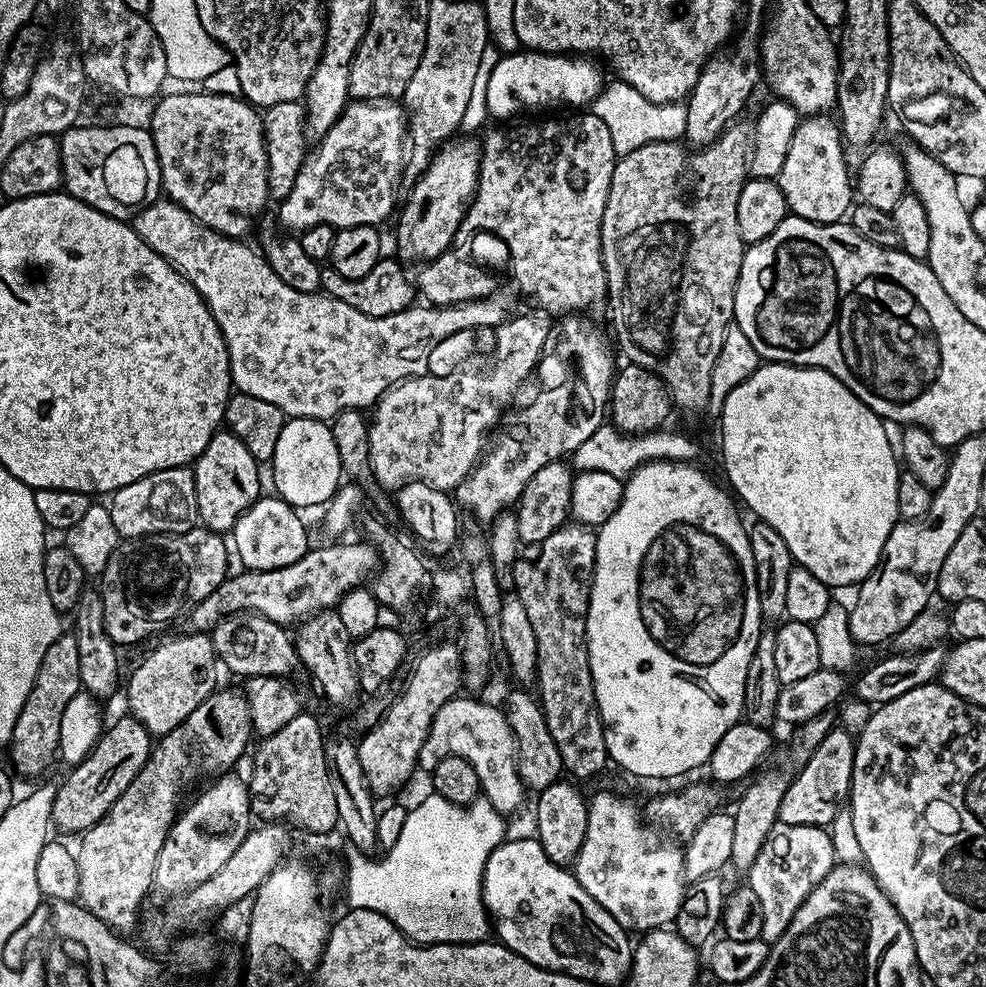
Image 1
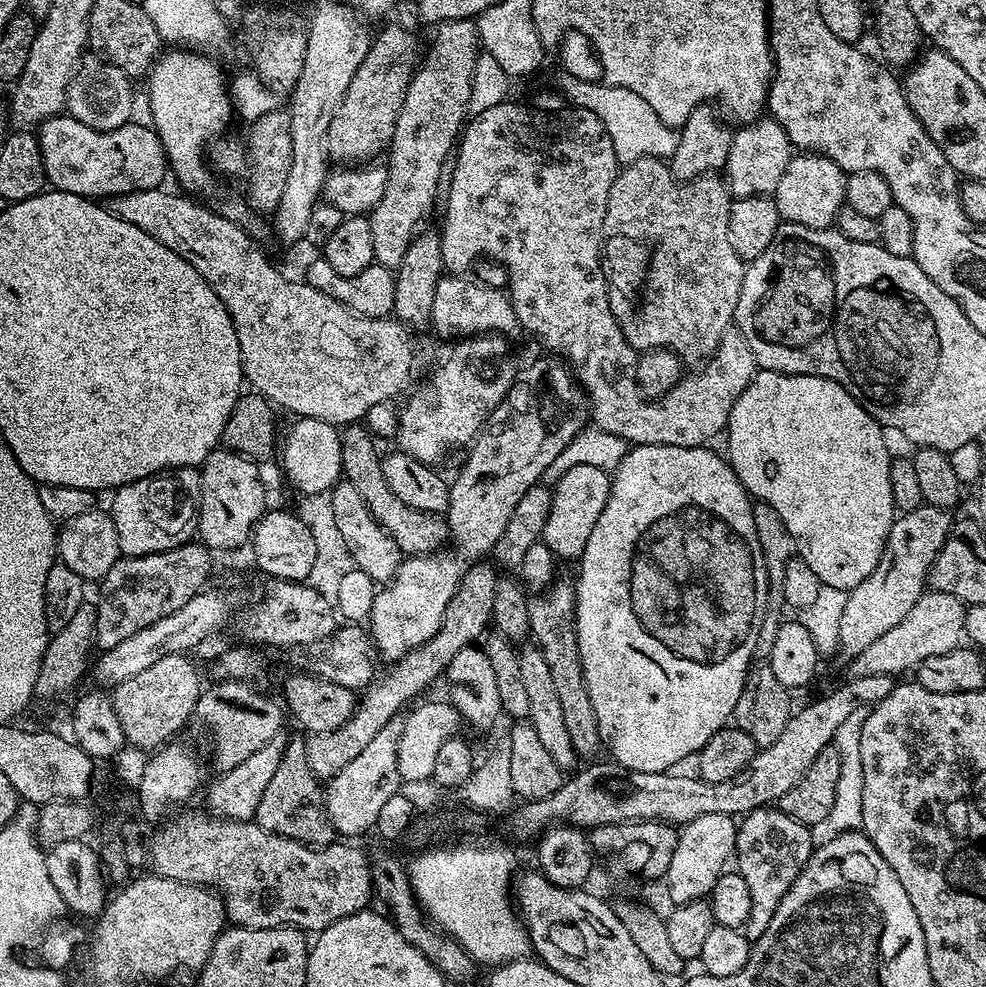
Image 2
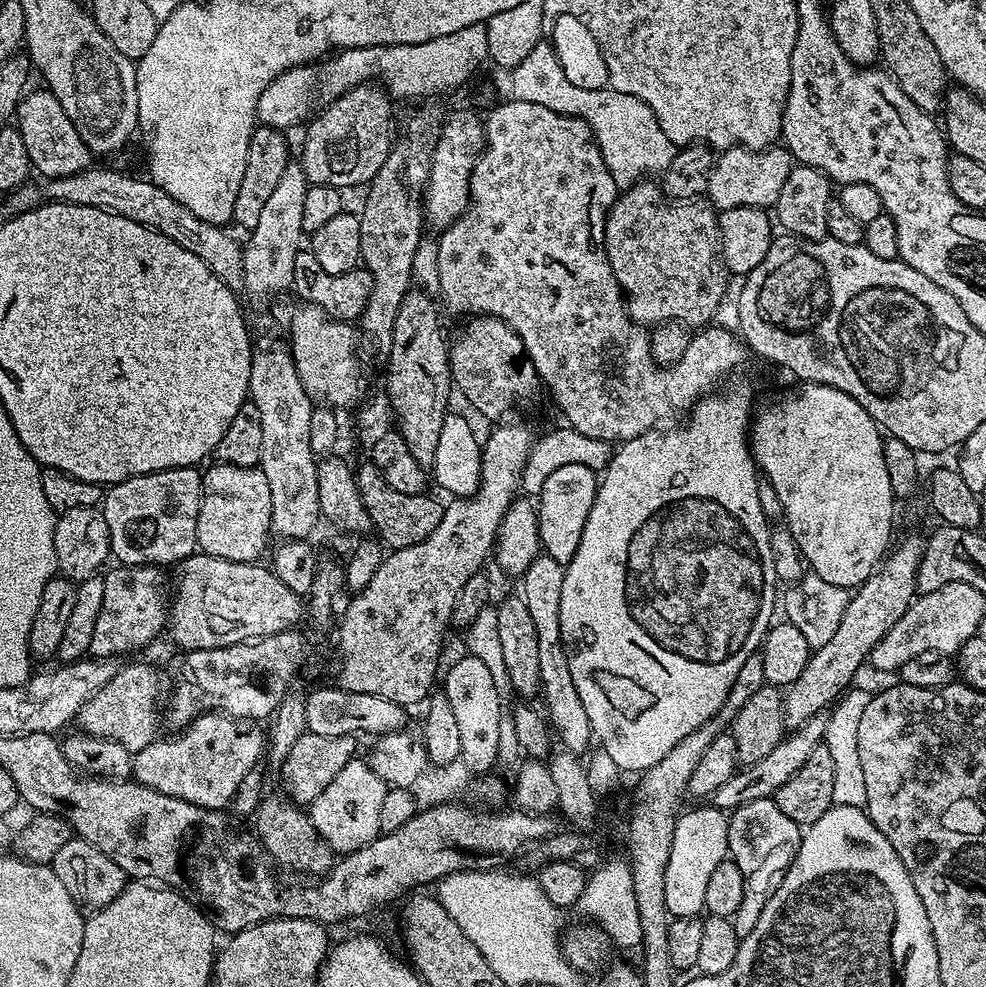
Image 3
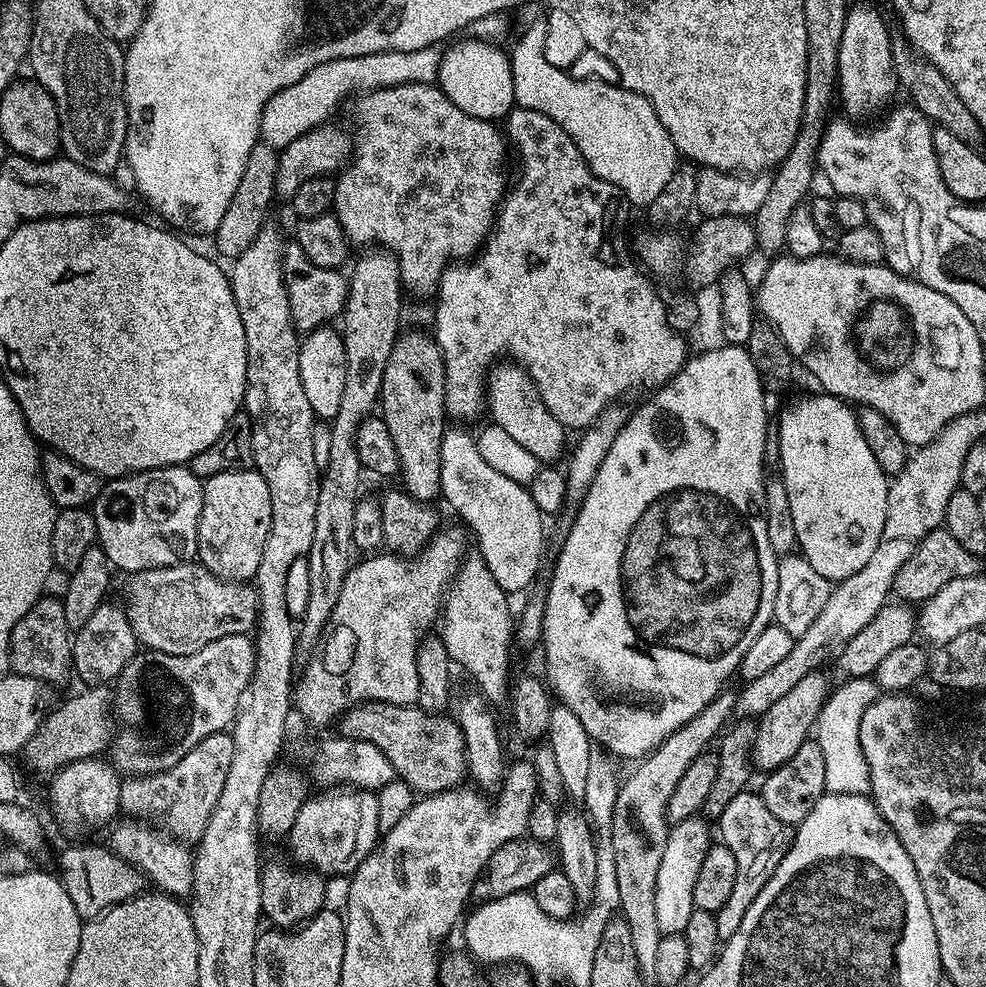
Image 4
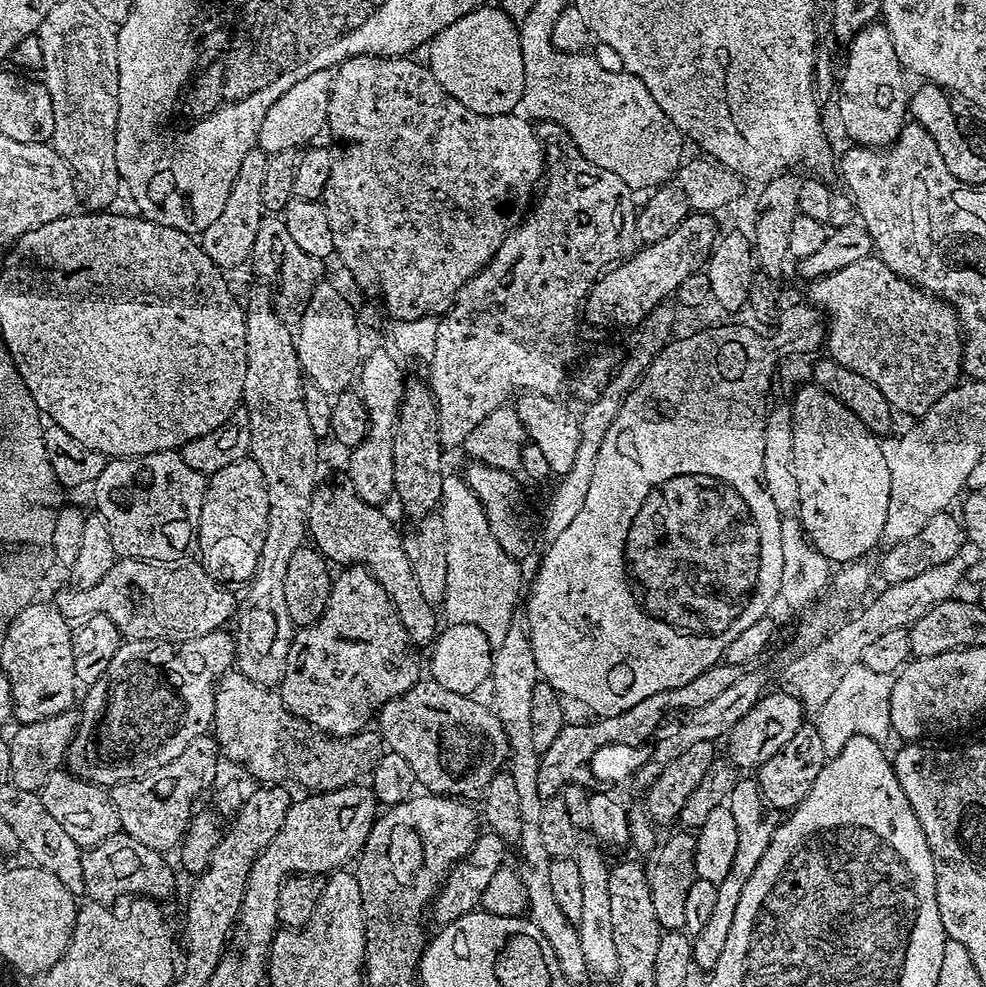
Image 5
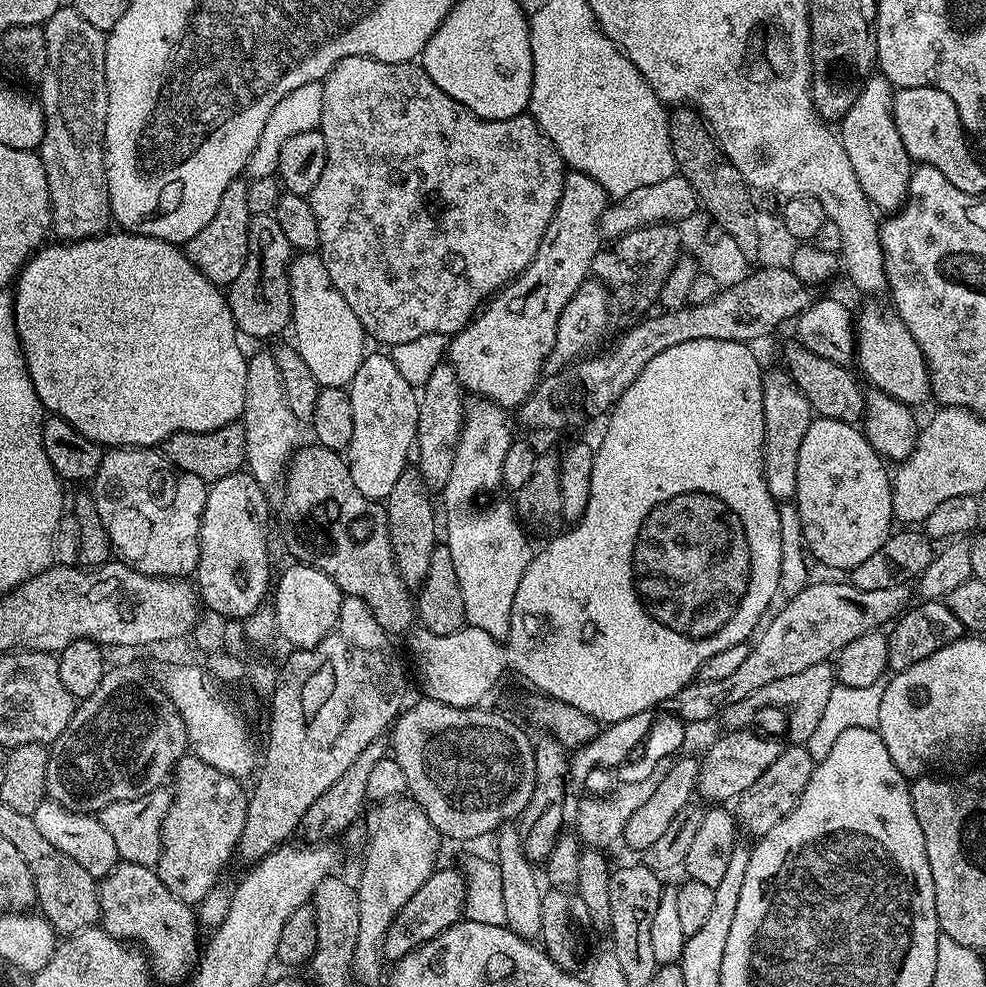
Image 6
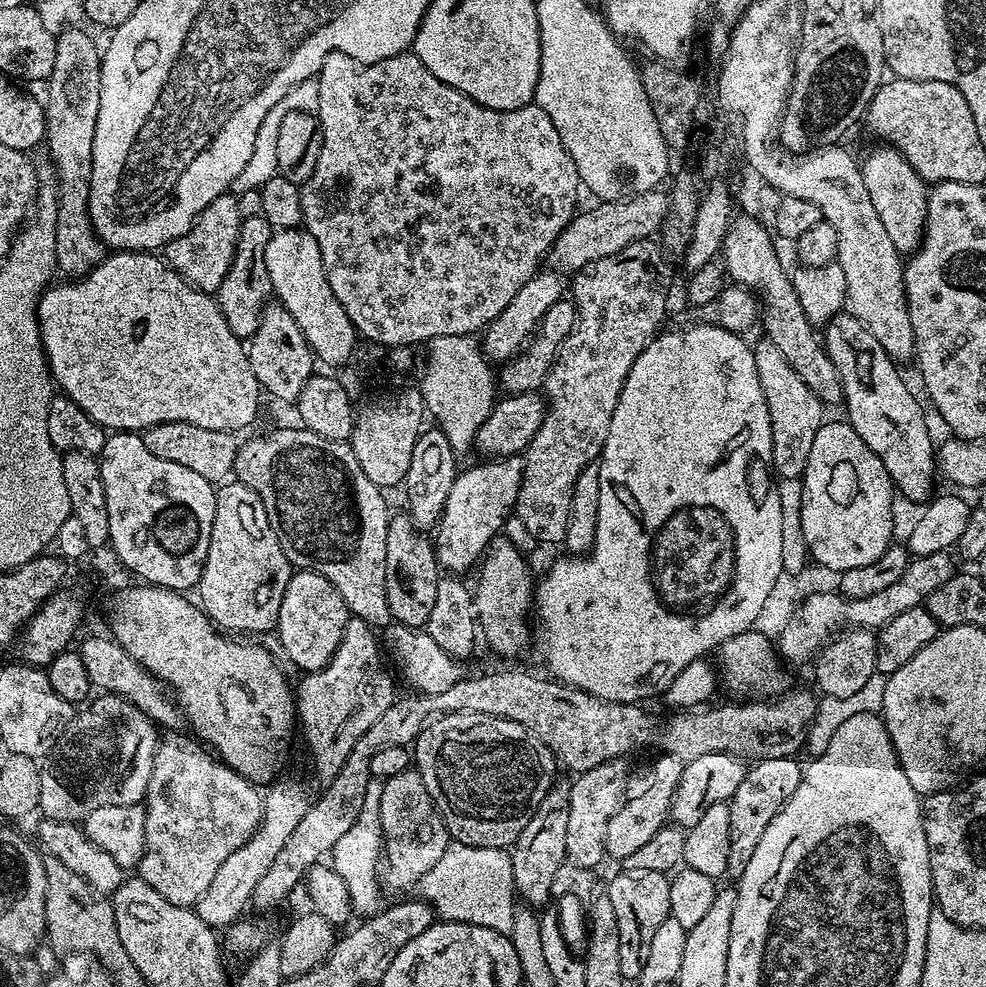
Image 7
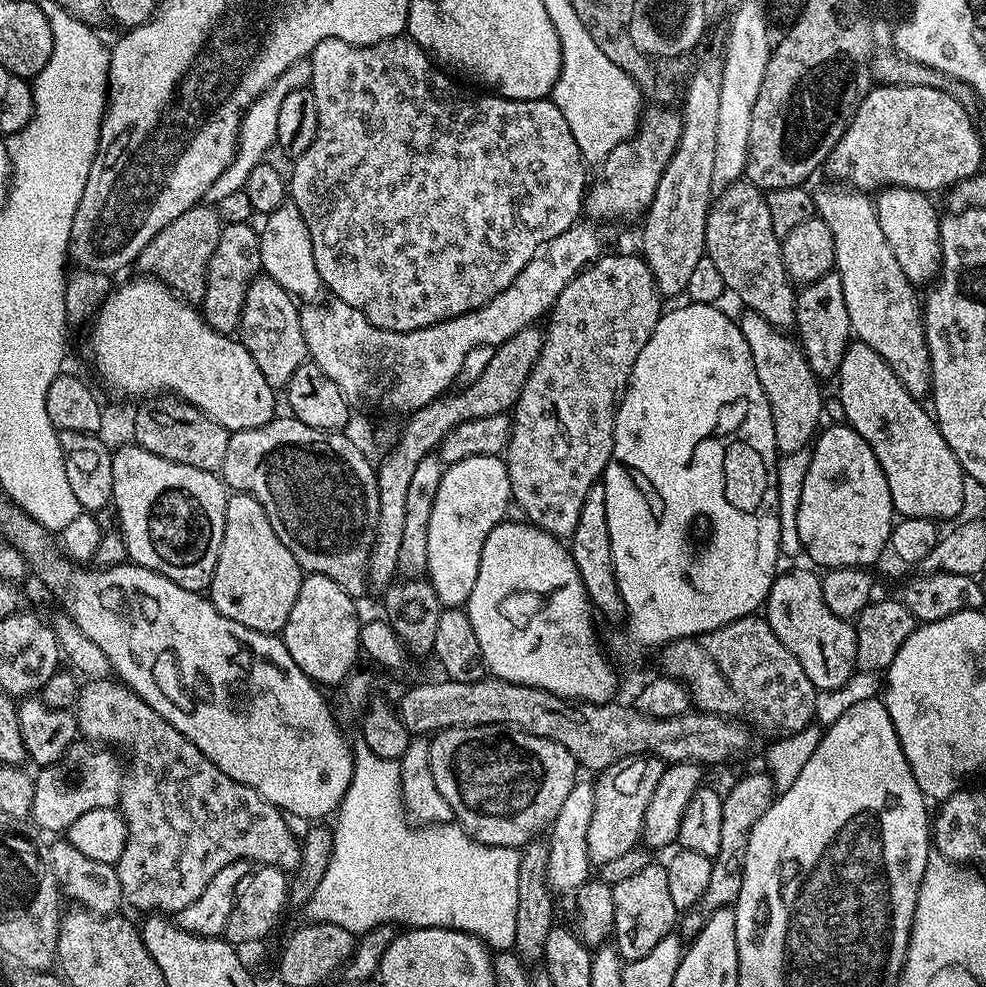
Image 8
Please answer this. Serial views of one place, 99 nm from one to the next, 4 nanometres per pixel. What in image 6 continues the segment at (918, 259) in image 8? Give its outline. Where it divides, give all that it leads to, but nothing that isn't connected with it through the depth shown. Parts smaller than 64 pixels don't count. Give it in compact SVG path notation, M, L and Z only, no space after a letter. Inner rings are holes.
M883 75L869 76L861 86L854 106L850 106L850 110L838 124L840 141L866 198L875 209L881 208L884 214L903 208L908 199L908 183L914 171L914 161L909 156L892 117L893 95L894 89Z

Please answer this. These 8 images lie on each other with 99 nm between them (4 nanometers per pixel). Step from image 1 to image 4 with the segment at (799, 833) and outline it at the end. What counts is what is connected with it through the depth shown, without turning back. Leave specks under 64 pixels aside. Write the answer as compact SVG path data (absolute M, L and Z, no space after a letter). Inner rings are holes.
M745 790L731 799L718 819L720 825L719 839L734 854L734 862L738 866L738 874L734 882L734 890L730 890L730 898L726 898L726 906L716 913L718 934L727 938L742 926L742 918L746 918L746 910L750 910L750 902L758 898L762 886L770 882L774 870L778 870L778 862L786 854L790 843L789 825L783 824L774 814L770 814L766 802L755 791Z

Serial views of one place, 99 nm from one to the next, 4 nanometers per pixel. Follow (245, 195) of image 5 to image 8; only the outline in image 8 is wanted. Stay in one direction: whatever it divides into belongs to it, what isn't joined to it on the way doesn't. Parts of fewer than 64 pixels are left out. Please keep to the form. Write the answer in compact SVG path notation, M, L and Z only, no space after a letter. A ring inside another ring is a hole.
M207 202L196 204L190 210L186 210L186 214L178 214L178 218L174 218L174 222L170 222L170 226L162 226L162 230L158 234L154 234L154 238L150 238L150 242L136 257L135 267L140 267L141 273L163 280L173 292L179 294L185 301L203 301L208 285L208 263L220 241L221 227L220 215L213 205Z

